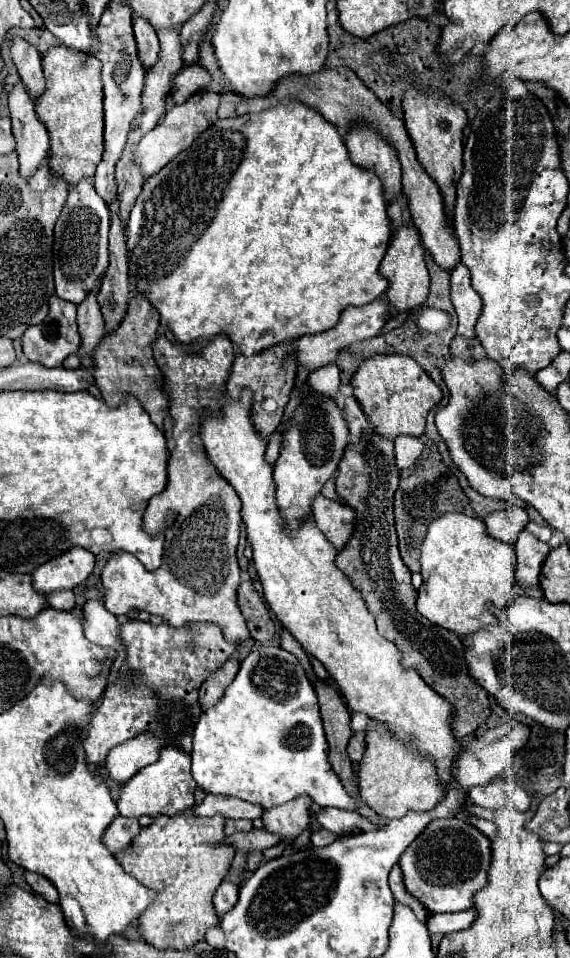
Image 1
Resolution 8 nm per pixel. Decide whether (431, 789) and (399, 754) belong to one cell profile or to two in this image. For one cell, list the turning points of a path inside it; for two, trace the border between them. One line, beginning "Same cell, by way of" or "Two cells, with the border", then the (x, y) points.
Same cell, by way of (409, 789)

